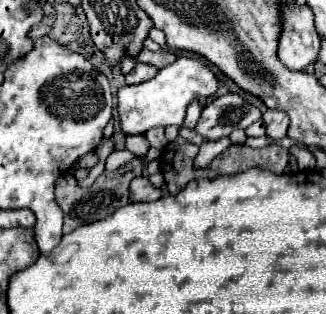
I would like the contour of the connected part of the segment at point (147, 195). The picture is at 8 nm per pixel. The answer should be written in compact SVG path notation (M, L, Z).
M146 176L134 178L130 182L130 202L152 202L152 200L158 200L160 196L162 196L162 190L152 186Z

